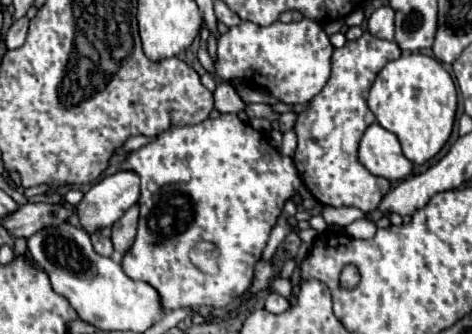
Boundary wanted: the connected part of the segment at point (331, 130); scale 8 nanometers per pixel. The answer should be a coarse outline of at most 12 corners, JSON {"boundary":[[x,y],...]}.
{"boundary":[[365,31],[297,114],[295,166],[321,204],[369,214],[391,190],[357,156],[369,88],[399,56]]}

